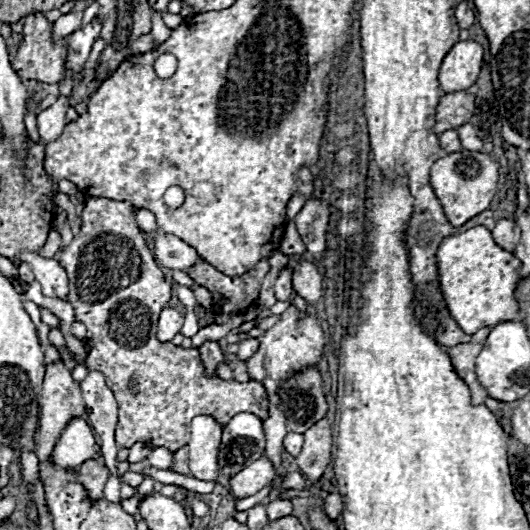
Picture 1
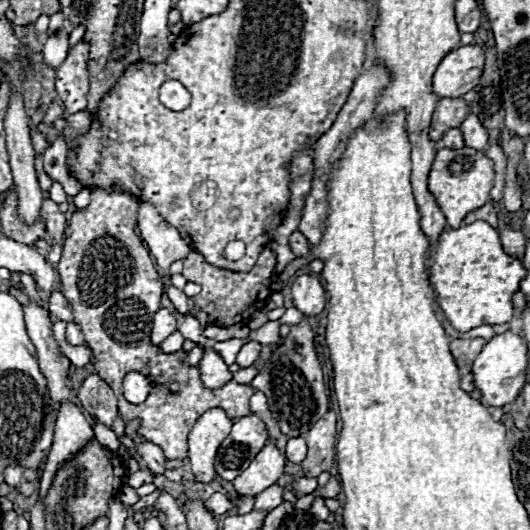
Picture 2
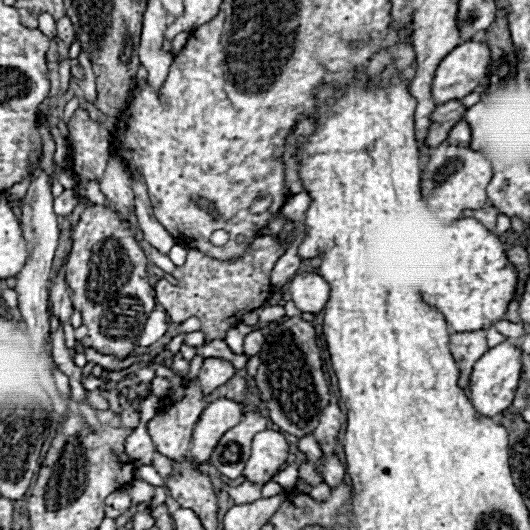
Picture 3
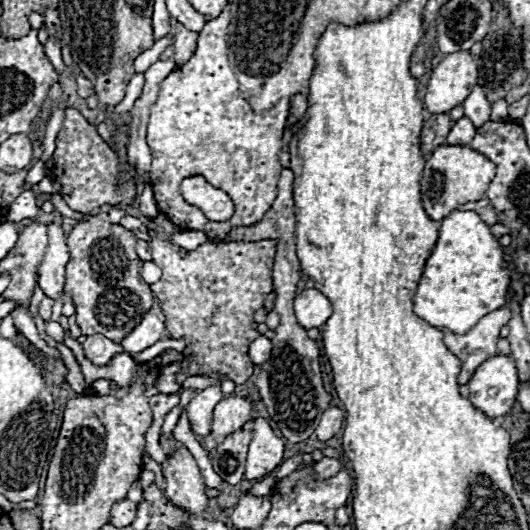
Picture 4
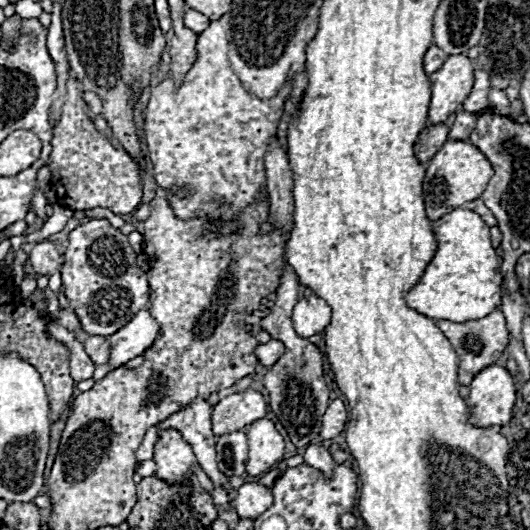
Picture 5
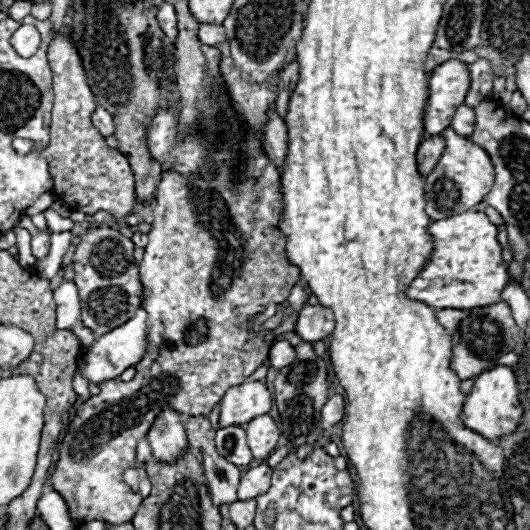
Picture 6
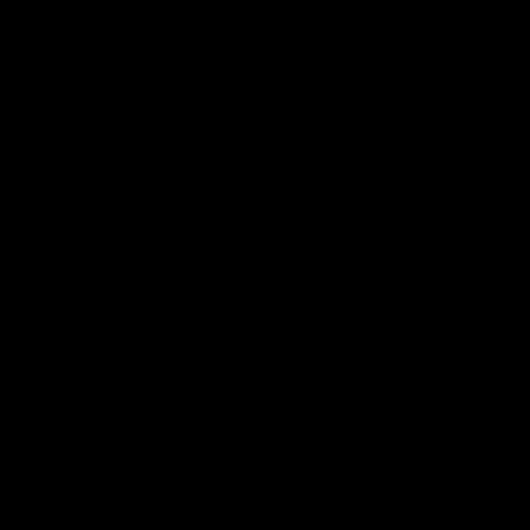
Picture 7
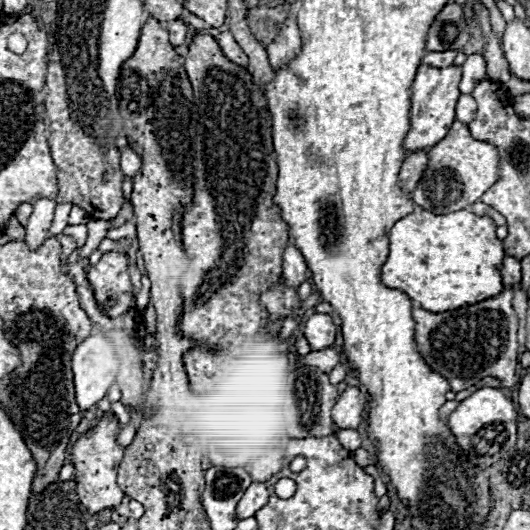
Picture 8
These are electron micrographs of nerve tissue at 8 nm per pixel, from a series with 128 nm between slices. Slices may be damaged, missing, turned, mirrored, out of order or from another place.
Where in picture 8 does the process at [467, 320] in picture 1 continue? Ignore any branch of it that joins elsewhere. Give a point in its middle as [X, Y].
[444, 262]

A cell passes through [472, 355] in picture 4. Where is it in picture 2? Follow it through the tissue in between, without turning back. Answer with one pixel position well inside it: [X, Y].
[464, 351]

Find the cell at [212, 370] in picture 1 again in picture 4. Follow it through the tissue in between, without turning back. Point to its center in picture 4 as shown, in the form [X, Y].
[200, 410]

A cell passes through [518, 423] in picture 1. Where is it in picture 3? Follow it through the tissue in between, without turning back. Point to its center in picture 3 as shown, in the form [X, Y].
[527, 385]

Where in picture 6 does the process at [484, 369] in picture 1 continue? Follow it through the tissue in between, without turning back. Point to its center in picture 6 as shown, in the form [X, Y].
[493, 407]

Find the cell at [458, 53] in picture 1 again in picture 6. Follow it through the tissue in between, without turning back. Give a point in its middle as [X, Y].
[448, 85]

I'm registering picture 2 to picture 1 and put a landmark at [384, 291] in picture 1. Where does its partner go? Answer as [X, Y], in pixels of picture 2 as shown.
[384, 291]

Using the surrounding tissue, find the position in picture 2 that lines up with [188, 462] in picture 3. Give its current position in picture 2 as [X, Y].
[190, 469]

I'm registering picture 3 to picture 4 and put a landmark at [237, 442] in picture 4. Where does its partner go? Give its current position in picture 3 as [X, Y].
[238, 434]

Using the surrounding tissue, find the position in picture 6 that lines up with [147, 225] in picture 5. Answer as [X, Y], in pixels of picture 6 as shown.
[149, 223]

